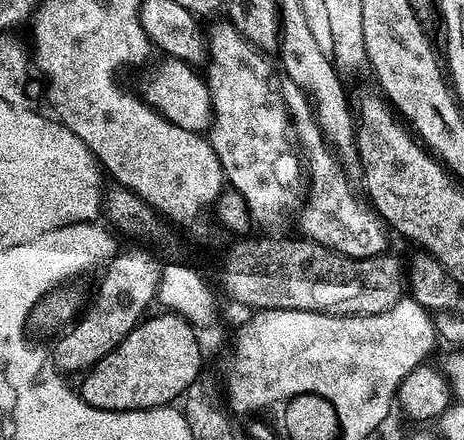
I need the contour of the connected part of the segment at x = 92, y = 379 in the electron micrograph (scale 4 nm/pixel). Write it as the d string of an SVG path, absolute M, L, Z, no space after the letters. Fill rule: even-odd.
M177 313L149 319L84 376L79 394L92 408L132 415L137 411L159 409L182 400L191 385L202 378L205 353L188 322Z

